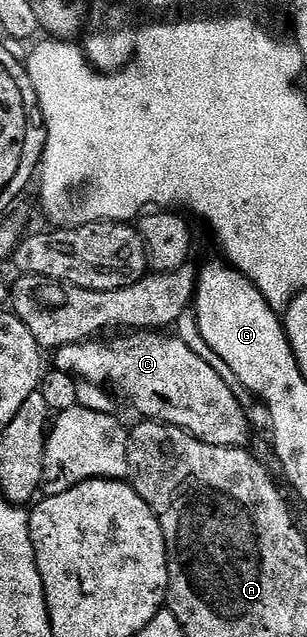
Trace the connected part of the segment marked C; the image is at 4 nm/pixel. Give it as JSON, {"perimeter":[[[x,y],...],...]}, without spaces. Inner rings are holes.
{"perimeter":[[[170,333],[123,335],[126,335],[123,339],[110,339],[107,343],[87,341],[57,348],[53,352],[53,370],[68,371],[79,380],[105,385],[123,400],[130,399],[131,405],[142,414],[139,416],[170,423],[208,445],[246,447],[249,444],[250,419],[233,391],[235,388],[208,361],[196,357],[182,339]]]}

